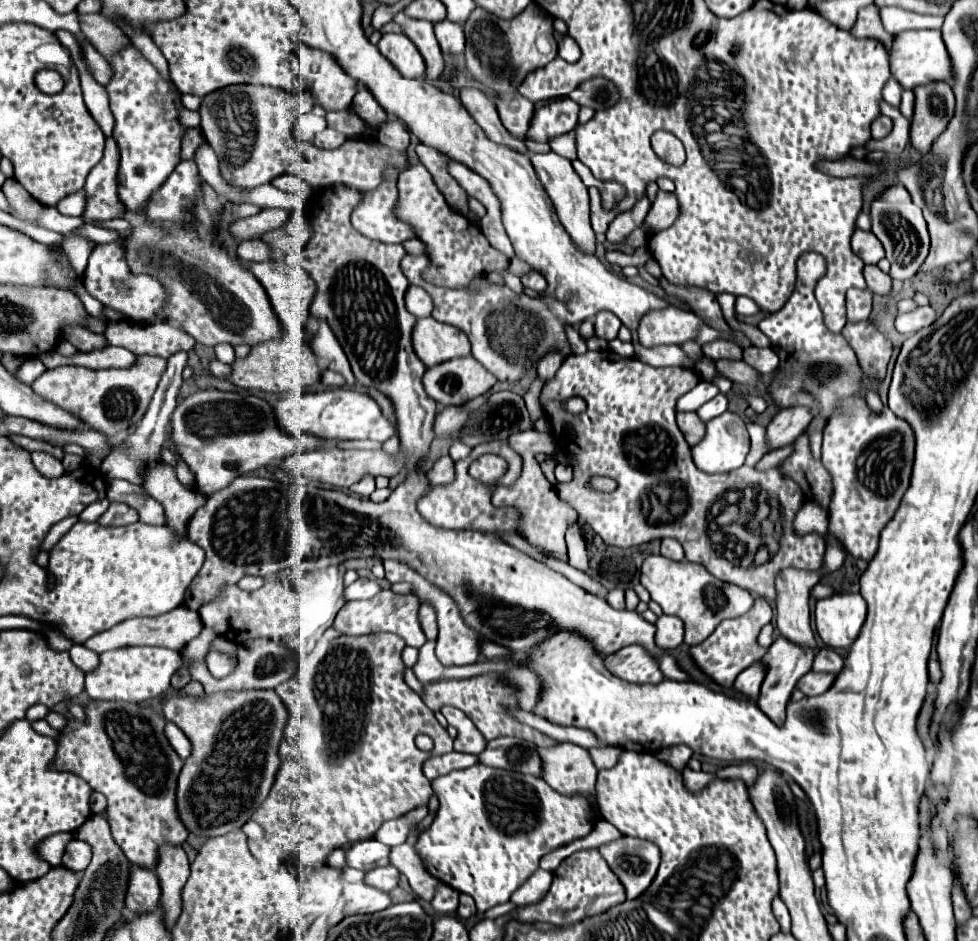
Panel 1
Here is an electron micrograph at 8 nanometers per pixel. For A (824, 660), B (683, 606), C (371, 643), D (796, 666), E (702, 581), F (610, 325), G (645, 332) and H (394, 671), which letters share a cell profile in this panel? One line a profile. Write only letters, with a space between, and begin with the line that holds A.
A
B E
C H
D
F
G

